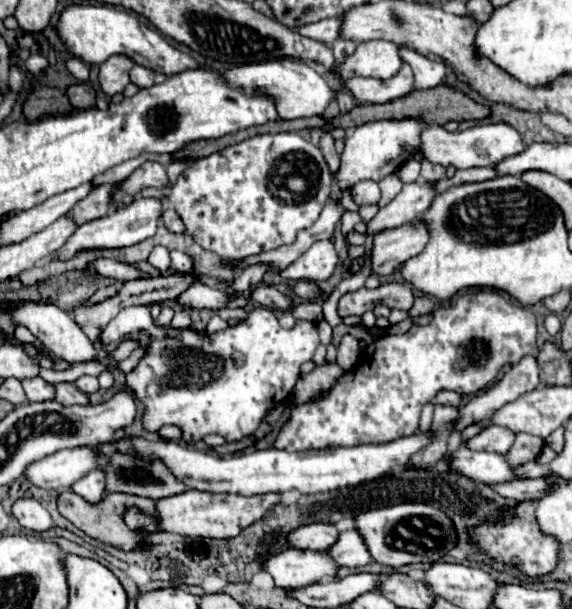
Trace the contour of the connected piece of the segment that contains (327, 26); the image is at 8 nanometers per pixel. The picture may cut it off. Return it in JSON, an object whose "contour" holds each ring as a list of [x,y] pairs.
{"contour":[[[328,18],[328,20],[312,22],[312,24],[308,24],[308,26],[296,26],[296,28],[292,28],[292,30],[304,34],[306,38],[312,38],[312,40],[318,40],[318,42],[324,42],[326,46],[330,46],[330,44],[338,38],[340,20]]]}

